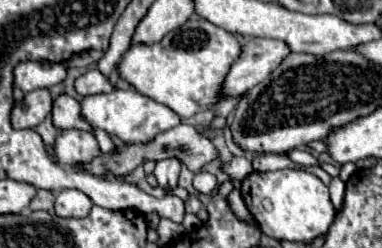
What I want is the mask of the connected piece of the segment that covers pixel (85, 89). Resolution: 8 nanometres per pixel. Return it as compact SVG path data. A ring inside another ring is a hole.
M90 69L84 75L80 75L74 83L74 89L78 95L86 97L86 95L98 95L98 93L110 93L114 87L110 85L110 81L98 71L98 69Z

